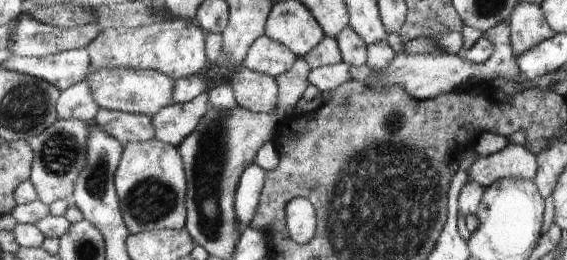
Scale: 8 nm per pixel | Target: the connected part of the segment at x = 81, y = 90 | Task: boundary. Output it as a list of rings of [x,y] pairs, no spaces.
[[[84,80],[62,92],[57,104],[57,113],[60,120],[93,123],[100,108],[94,99],[94,93],[92,93],[88,81]]]

